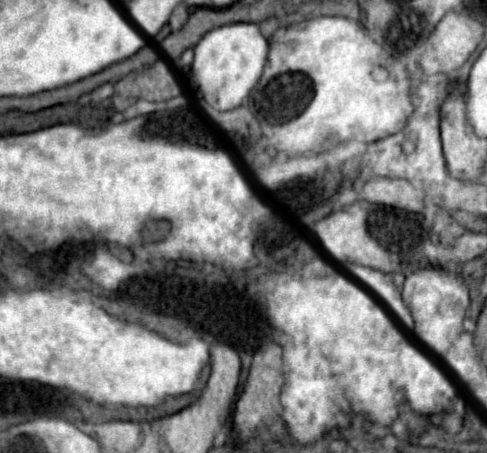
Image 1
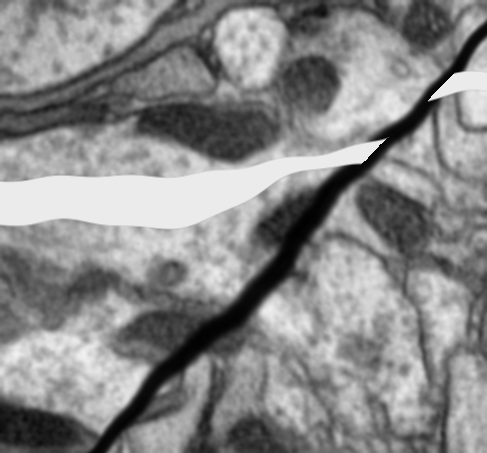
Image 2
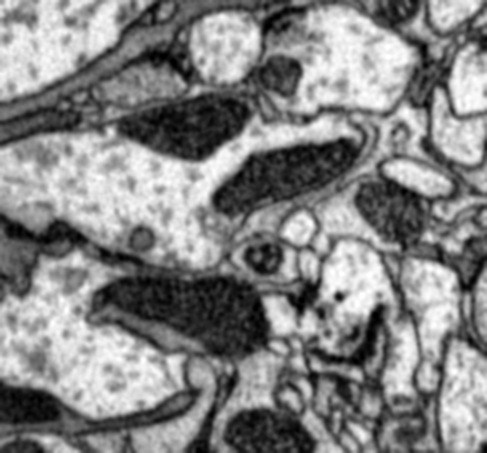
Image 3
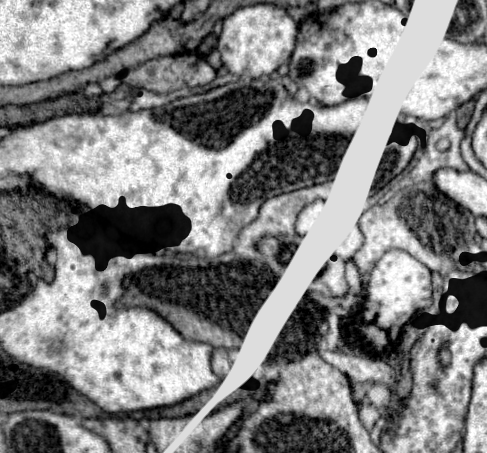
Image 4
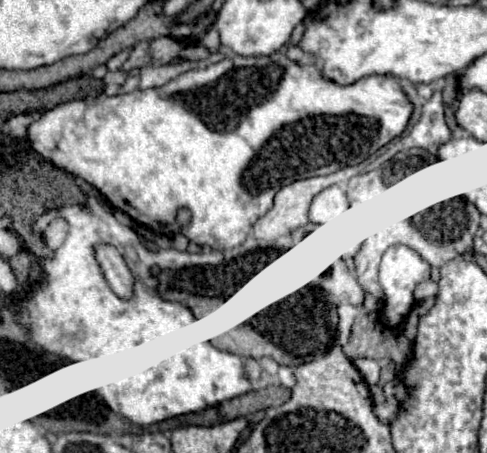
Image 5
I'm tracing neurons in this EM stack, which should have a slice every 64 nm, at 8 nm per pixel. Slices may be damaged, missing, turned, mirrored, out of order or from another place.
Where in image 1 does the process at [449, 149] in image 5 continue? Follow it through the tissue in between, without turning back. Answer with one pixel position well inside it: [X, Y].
[386, 192]

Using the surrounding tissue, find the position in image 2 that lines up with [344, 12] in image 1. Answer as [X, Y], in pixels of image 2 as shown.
[362, 2]

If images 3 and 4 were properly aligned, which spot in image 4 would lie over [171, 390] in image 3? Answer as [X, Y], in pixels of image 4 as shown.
[195, 384]

